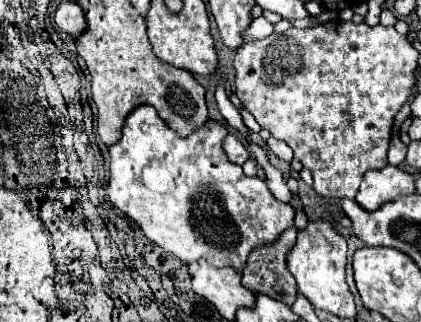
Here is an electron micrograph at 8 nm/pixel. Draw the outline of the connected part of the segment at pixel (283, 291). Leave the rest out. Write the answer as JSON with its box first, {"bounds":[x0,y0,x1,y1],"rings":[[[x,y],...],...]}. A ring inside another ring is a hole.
{"bounds":[242,225,298,305],"rings":[[[292,225],[274,243],[266,243],[266,245],[260,245],[258,249],[252,249],[252,253],[244,265],[244,271],[242,271],[242,285],[246,289],[250,289],[252,293],[264,293],[286,305],[294,303],[298,289],[296,289],[296,281],[294,281],[292,273],[286,267],[286,253],[288,253],[290,245],[294,245],[296,233],[298,233],[298,229],[296,229],[296,225]]]}

